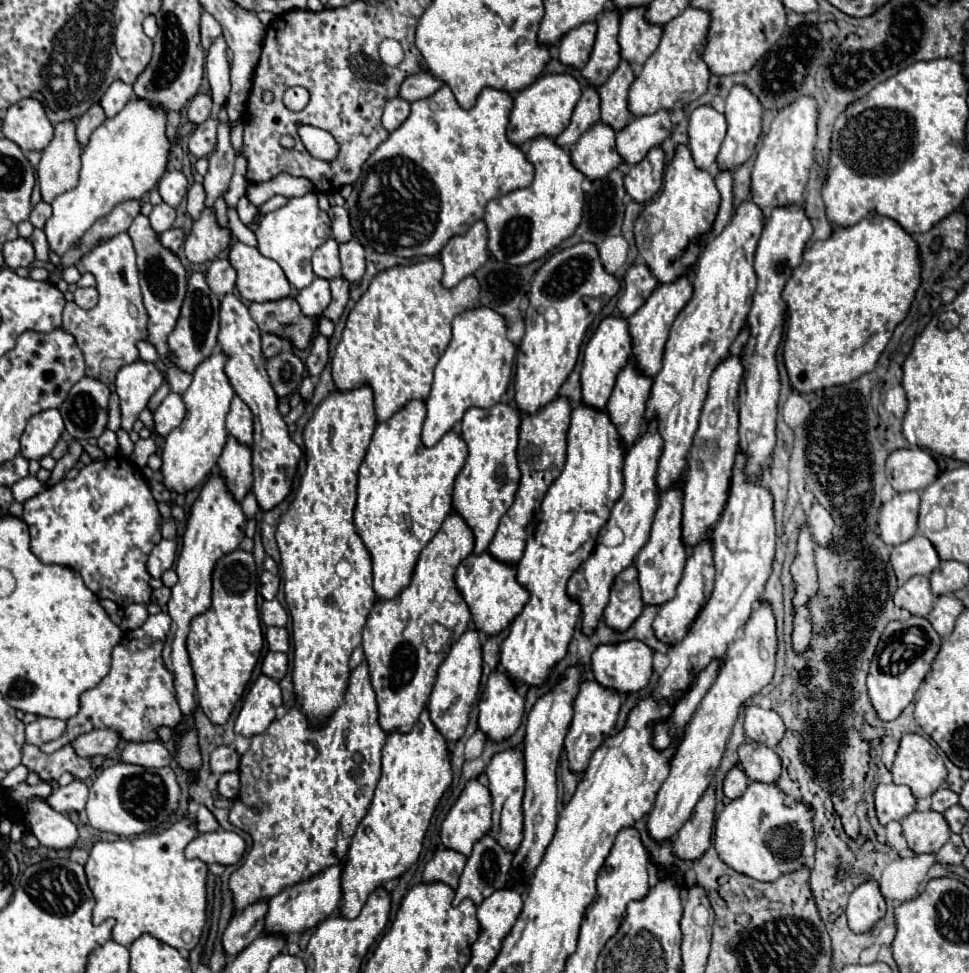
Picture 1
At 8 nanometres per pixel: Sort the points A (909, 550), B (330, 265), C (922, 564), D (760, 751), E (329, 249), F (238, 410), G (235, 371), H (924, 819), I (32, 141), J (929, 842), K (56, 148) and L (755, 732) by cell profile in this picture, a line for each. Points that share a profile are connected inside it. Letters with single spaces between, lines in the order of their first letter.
A C
B E
D
F
G
H J
I
K
L

